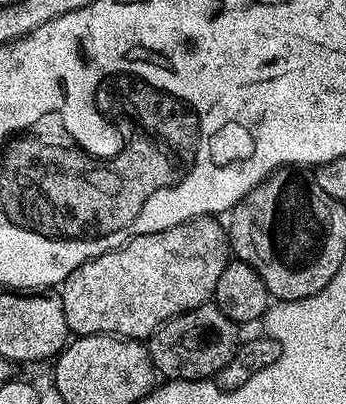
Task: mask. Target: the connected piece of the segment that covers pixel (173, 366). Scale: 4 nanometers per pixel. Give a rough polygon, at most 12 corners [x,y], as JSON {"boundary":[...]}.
{"boundary":[[215,303],[147,337],[157,373],[206,380],[230,362],[241,329]]}

